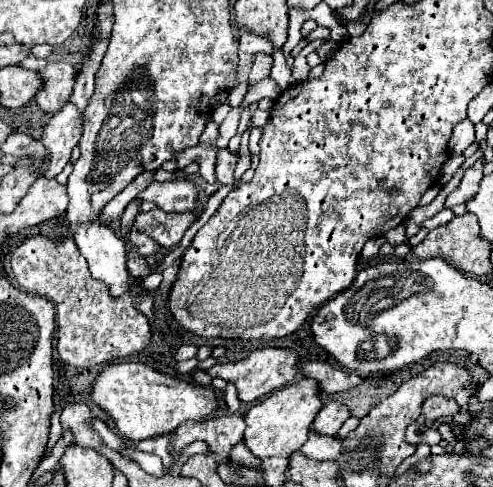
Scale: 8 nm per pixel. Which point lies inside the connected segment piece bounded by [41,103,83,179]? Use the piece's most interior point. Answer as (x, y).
(63, 132)

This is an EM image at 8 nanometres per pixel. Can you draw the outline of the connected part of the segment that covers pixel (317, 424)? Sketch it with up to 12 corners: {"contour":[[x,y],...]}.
{"contour":[[327,403],[313,421],[313,431],[335,435],[349,418],[341,403]]}

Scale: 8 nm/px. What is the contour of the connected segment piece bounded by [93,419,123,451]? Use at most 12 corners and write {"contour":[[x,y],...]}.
{"contour":[[93,419],[95,431],[107,447],[121,451],[123,439],[115,435],[103,421]]}

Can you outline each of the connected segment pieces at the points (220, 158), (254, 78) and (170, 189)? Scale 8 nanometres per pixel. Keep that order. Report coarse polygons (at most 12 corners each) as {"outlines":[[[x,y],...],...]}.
{"outlines":[[[227,149],[217,155],[217,179],[235,189],[237,157]],[[257,53],[247,85],[269,75],[271,55]],[[189,179],[153,181],[137,199],[165,213],[197,207],[197,187]]]}

